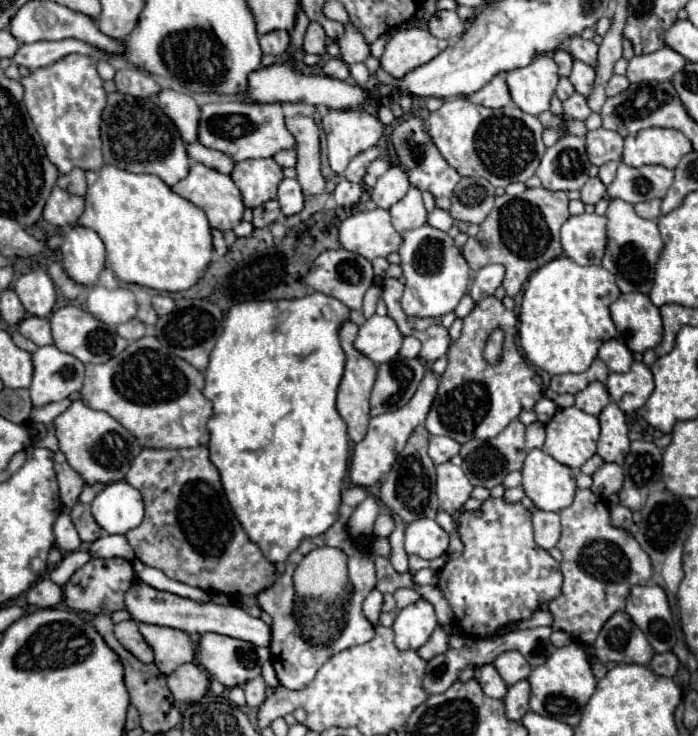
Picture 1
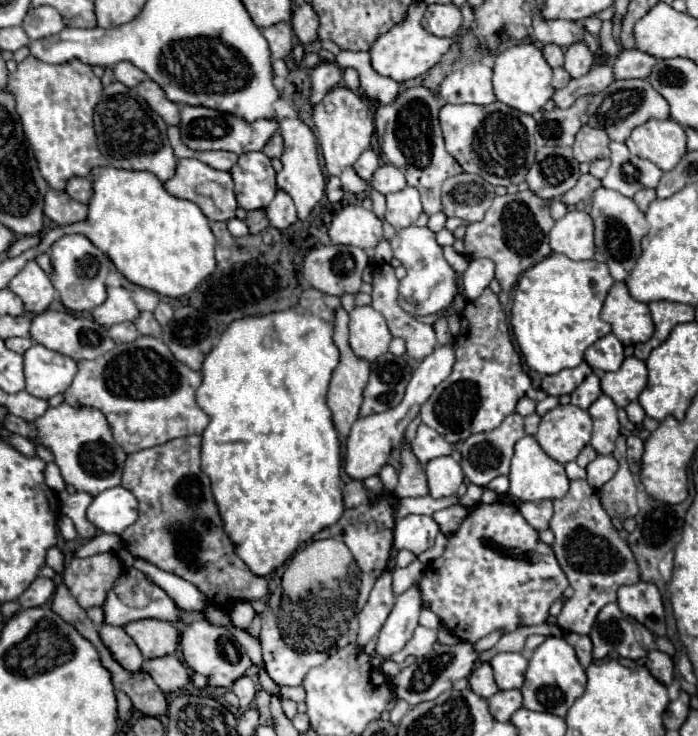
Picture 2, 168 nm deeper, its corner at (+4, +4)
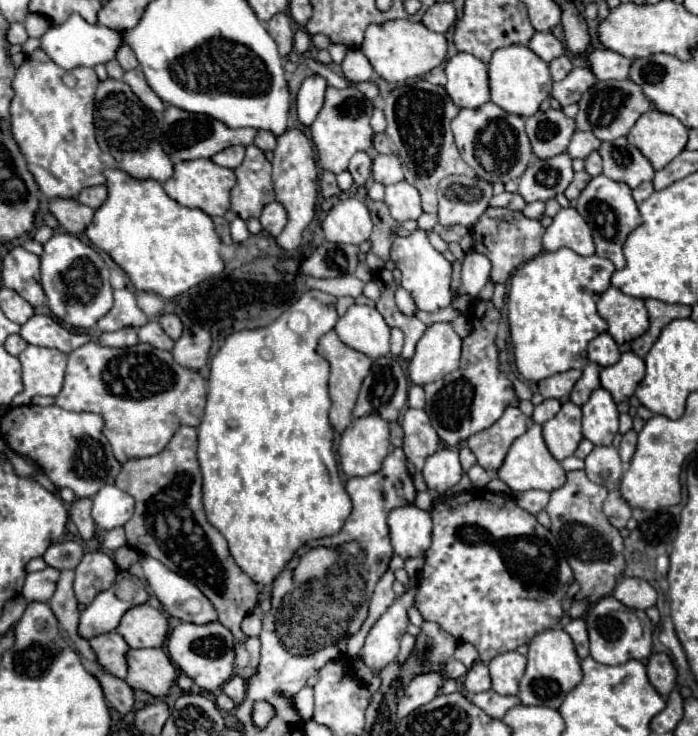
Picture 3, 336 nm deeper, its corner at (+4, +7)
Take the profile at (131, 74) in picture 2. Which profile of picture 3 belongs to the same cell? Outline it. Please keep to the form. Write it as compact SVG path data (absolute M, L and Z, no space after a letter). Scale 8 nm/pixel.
M122 43L122 45L118 47L118 51L116 51L116 59L118 59L118 63L122 65L124 71L128 71L128 69L136 69L136 67L138 67L138 59L136 59L134 51L132 51L126 43Z

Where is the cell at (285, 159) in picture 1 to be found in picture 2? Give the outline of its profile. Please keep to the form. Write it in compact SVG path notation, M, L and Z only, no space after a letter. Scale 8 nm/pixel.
M276 132L270 140L268 140L268 144L264 146L264 154L268 156L268 158L280 158L282 156L282 148L284 148L284 144L282 144L282 136Z

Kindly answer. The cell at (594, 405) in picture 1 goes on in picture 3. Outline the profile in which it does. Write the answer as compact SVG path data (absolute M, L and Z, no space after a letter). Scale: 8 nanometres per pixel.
M588 363L582 371L582 377L576 381L574 389L572 389L572 395L570 395L570 401L574 405L584 405L590 397L592 391L596 391L600 387L600 367L596 363Z

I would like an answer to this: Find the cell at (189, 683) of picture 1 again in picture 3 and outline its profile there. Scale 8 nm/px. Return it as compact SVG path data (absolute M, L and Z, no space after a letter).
M160 647L150 649L128 649L128 675L126 683L132 689L146 691L154 697L164 697L176 681L176 669Z

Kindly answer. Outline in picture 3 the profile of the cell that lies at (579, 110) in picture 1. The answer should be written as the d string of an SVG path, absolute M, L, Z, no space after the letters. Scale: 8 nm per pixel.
M576 67L562 81L556 81L552 85L552 97L562 107L566 107L570 103L578 103L580 95L586 93L594 83L596 83L596 77L588 67Z

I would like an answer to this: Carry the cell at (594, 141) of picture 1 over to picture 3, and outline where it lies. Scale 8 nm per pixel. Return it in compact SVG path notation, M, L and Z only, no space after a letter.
M576 131L572 135L572 141L568 145L568 155L570 157L580 157L586 159L592 151L596 151L600 147L600 141L594 137L594 133L590 131Z

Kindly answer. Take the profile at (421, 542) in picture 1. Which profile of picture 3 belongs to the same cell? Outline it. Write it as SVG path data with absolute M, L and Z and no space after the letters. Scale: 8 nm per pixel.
M406 505L390 511L388 515L390 539L394 553L402 559L422 557L430 547L432 539L432 519L428 511L418 509L416 505Z

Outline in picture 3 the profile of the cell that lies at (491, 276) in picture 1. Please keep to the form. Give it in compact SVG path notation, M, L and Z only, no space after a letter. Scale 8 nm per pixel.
M468 251L462 261L462 293L476 297L482 287L490 279L490 261L478 253L478 251Z

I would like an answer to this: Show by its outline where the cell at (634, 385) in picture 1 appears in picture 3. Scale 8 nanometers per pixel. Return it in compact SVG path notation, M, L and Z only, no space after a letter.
M632 351L622 353L620 361L610 367L602 367L600 383L606 391L610 391L616 403L628 401L634 395L636 385L644 377L644 361Z

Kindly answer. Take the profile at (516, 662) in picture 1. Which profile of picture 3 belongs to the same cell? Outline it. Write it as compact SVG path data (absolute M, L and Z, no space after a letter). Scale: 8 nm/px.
M508 651L494 657L488 663L488 669L492 679L492 691L496 691L498 695L516 695L518 681L522 679L522 673L526 669L526 657L518 651Z

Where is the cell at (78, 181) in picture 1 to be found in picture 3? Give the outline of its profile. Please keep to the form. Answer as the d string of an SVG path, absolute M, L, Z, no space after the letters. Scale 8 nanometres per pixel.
M98 185L98 187L86 187L80 193L78 201L88 205L88 207L92 207L92 209L98 209L106 201L106 197L108 197L108 189L104 185Z

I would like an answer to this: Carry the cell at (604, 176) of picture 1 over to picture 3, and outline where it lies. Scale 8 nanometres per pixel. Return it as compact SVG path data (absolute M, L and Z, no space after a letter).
M596 151L590 153L590 157L584 159L584 165L586 165L586 171L588 171L592 177L596 177L596 175L602 173L602 157L600 157Z

